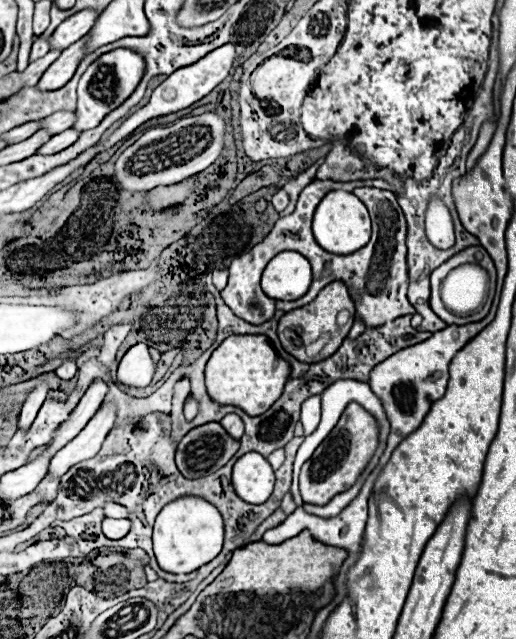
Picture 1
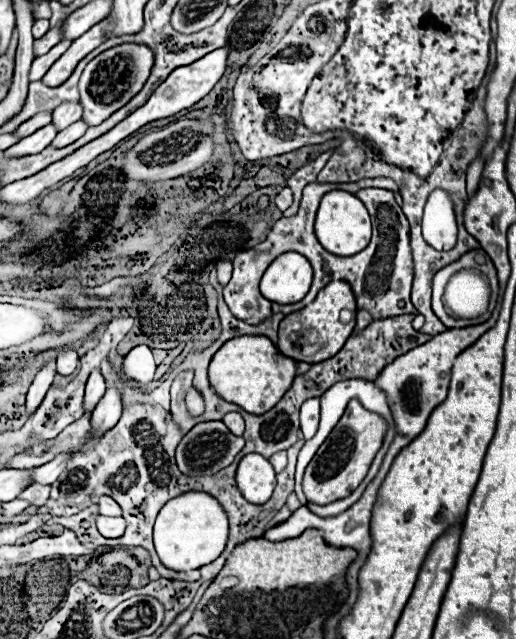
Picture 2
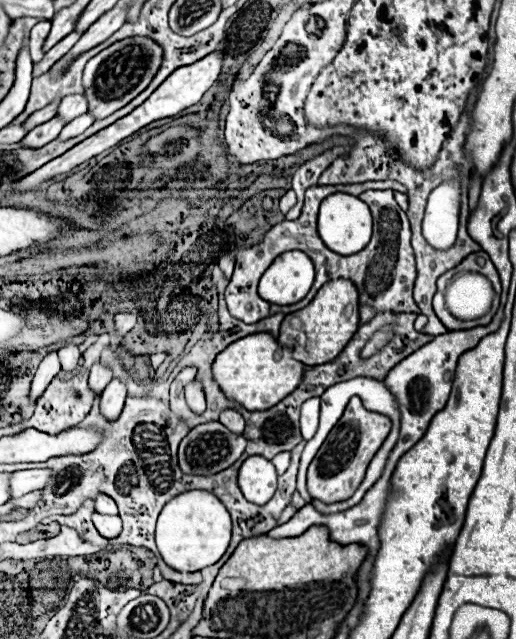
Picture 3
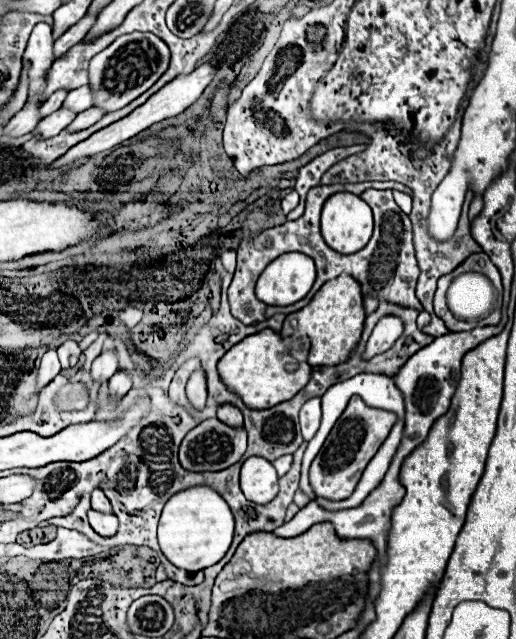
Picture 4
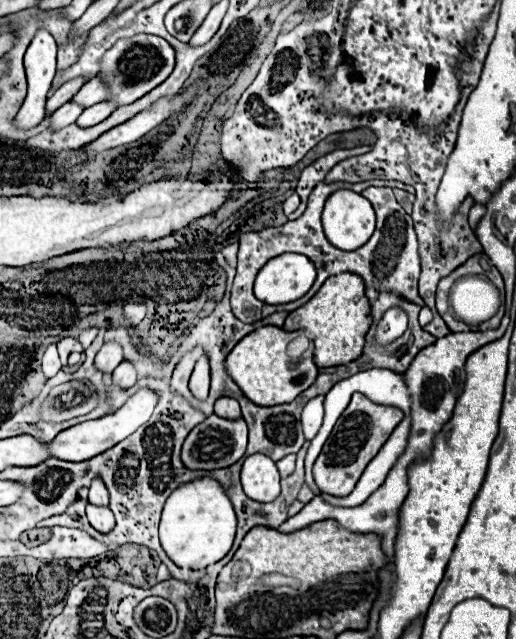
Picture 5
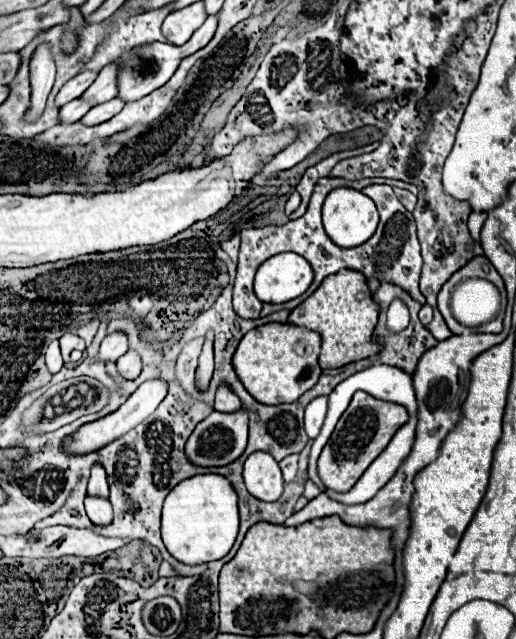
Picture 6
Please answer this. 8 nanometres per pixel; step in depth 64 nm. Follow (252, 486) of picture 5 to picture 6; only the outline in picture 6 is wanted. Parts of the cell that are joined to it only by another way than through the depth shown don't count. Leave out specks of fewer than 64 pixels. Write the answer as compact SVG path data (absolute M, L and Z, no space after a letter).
M254 452L246 460L244 482L248 492L264 502L276 502L284 490L280 466L268 452Z

